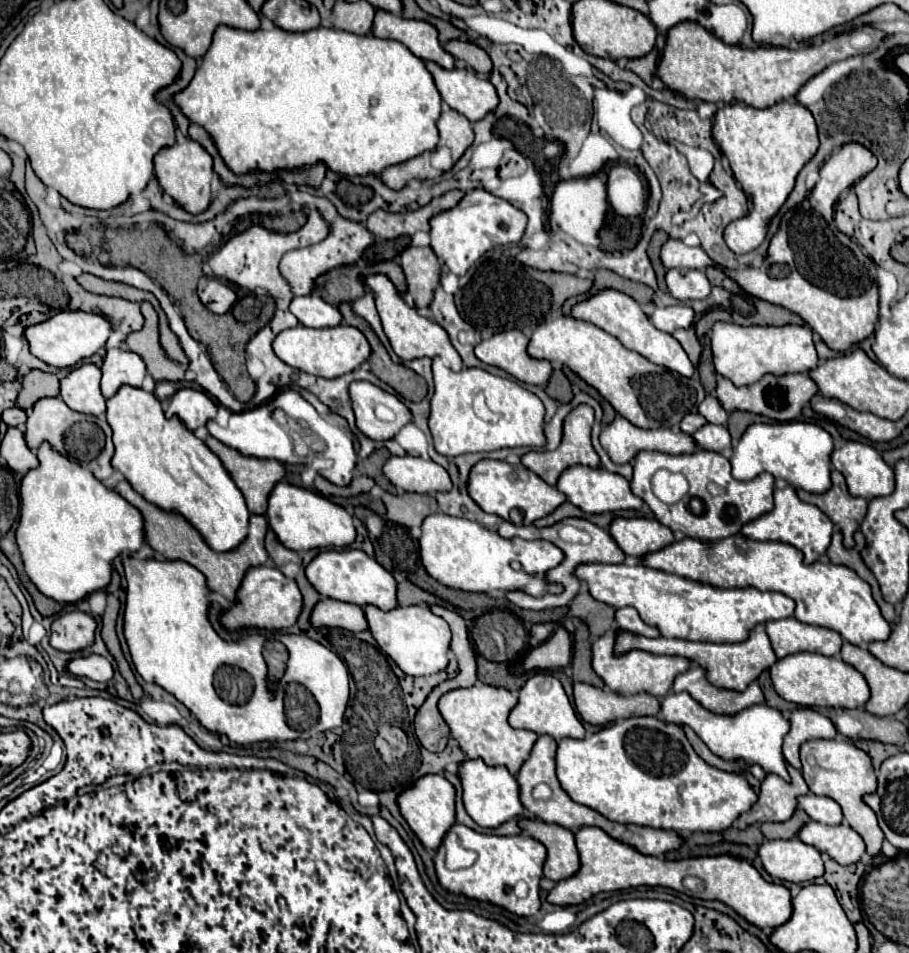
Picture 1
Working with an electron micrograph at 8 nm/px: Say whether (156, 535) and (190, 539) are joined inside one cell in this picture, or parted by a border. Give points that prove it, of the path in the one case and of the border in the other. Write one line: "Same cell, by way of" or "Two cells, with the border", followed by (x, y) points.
Same cell, by way of (173, 538)

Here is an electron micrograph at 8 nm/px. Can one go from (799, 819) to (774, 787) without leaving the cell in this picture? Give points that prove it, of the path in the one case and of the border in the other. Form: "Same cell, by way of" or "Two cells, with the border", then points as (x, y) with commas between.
Two cells, with the border (760, 825), (763, 825), (764, 823), (786, 822), (798, 810), (798, 807)

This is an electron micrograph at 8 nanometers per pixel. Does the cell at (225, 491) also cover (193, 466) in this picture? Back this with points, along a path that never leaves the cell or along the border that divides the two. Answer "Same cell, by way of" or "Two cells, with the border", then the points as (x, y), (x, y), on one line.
Same cell, by way of (209, 479)

